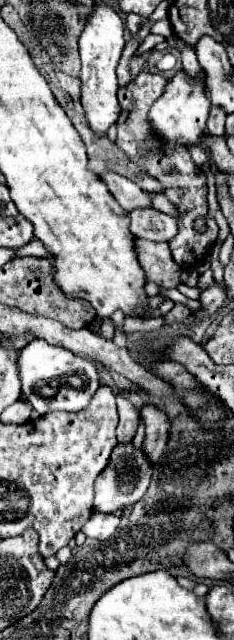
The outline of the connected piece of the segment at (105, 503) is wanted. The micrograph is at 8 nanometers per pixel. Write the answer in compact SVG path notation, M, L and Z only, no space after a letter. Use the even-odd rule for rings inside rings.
M132 441L128 443L118 443L112 451L112 459L108 461L108 467L96 477L94 483L94 509L102 511L102 513L116 513L122 511L126 507L130 507L132 503L140 501L142 495L146 493L148 485L150 485L150 475L152 475L152 461L148 459L148 455L144 455L144 449L136 449ZM126 485L132 485L130 491L124 491Z

